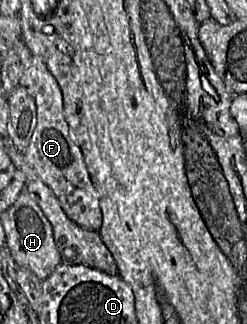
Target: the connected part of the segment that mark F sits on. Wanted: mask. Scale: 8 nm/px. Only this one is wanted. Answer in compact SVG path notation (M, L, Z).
M32 56L19 85L25 87L34 98L37 110L37 124L24 151L26 159L39 178L51 189L67 217L84 229L99 232L103 218L97 190L64 117L61 88L40 56Z

